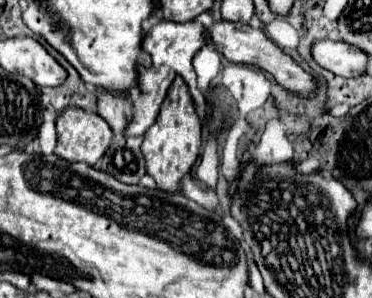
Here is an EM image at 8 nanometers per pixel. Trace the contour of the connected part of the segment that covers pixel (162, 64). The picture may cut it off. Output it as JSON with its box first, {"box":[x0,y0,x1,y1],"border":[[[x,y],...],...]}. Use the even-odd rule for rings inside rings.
{"box":[125,21,207,135],"border":[[[161,21],[157,23],[143,39],[143,51],[151,55],[153,65],[151,67],[141,67],[139,69],[139,77],[137,77],[137,87],[139,87],[139,97],[133,101],[133,117],[125,127],[125,135],[145,135],[145,131],[155,123],[157,111],[161,101],[165,99],[165,93],[169,89],[169,85],[173,83],[175,75],[179,73],[185,83],[191,89],[194,102],[198,105],[197,111],[201,121],[204,123],[207,120],[205,97],[197,89],[197,75],[193,71],[191,59],[193,55],[203,47],[203,25],[195,25],[195,23],[173,23],[173,21]]]}

